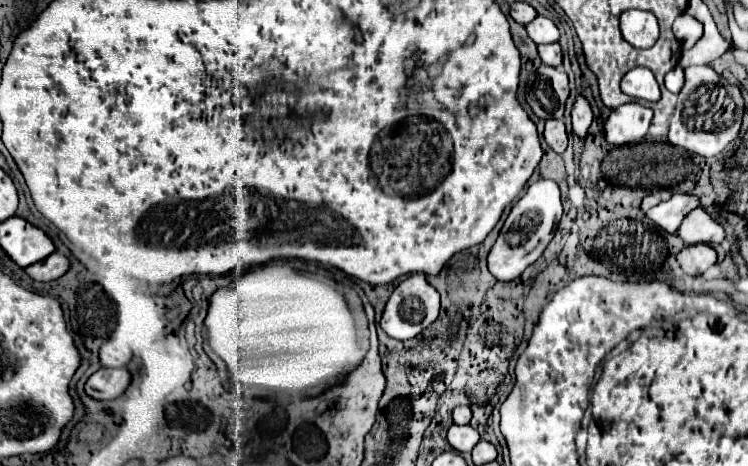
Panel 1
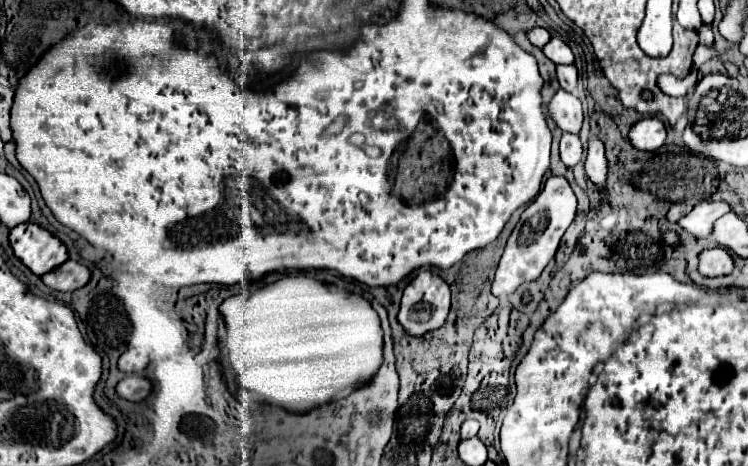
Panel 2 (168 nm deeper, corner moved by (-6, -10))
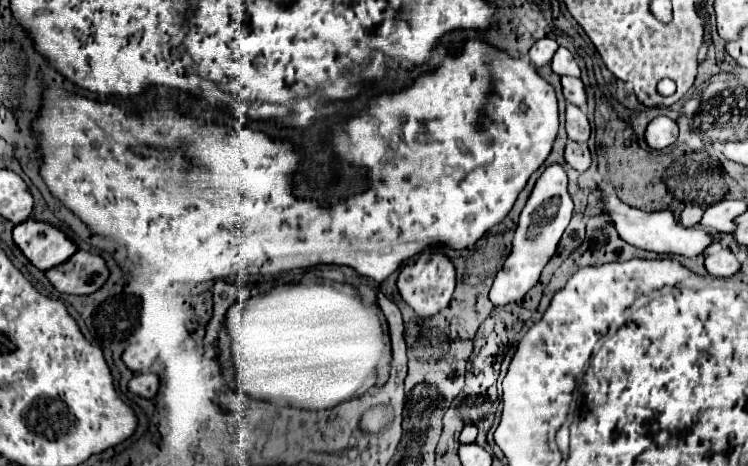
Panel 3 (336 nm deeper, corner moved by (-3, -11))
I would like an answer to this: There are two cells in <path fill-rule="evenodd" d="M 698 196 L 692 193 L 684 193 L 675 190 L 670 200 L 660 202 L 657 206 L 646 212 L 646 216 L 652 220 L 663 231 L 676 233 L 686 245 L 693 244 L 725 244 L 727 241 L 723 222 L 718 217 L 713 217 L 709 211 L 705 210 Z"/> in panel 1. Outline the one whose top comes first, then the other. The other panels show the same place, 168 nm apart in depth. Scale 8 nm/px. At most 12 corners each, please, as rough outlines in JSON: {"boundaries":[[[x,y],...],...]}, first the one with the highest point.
{"boundaries":[[[675,190],[646,216],[677,233],[689,212],[703,206],[692,193]],[[704,206],[689,212],[676,235],[686,245],[725,244],[723,222]]]}

